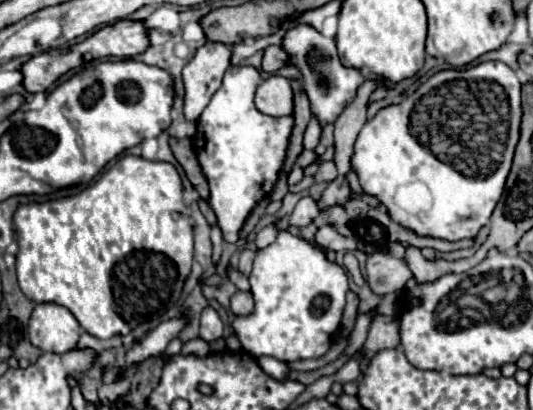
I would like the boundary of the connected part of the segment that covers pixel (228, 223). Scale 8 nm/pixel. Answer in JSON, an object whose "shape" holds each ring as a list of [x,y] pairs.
{"shape":[[[231,66],[221,88],[213,94],[209,106],[197,120],[193,148],[201,160],[201,168],[209,180],[209,204],[217,214],[219,228],[227,242],[237,242],[239,230],[255,208],[277,182],[277,174],[285,160],[285,148],[293,118],[273,118],[261,114],[253,104],[253,94],[261,84],[261,76],[251,66]]]}

